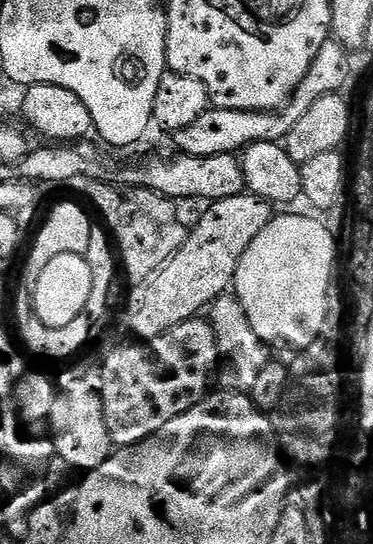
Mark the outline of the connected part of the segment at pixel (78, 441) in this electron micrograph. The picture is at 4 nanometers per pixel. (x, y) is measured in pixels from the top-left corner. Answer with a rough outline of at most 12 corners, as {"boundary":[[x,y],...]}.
{"boundary":[[99,391],[56,392],[48,422],[56,456],[90,473],[114,451]]}

